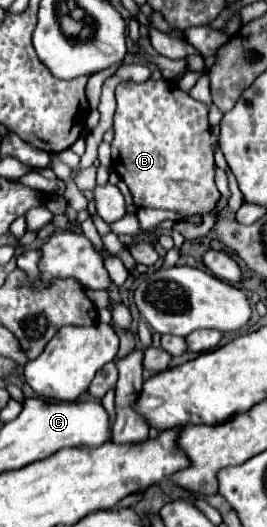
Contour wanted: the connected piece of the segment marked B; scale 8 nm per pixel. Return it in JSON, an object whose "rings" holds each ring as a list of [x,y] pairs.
{"rings":[[[146,80],[146,82],[122,82],[116,88],[116,114],[114,114],[114,140],[112,140],[112,166],[126,182],[134,206],[138,208],[162,208],[180,212],[186,216],[208,214],[216,208],[220,192],[214,184],[214,146],[216,136],[210,132],[208,106],[182,92],[176,82]]]}

